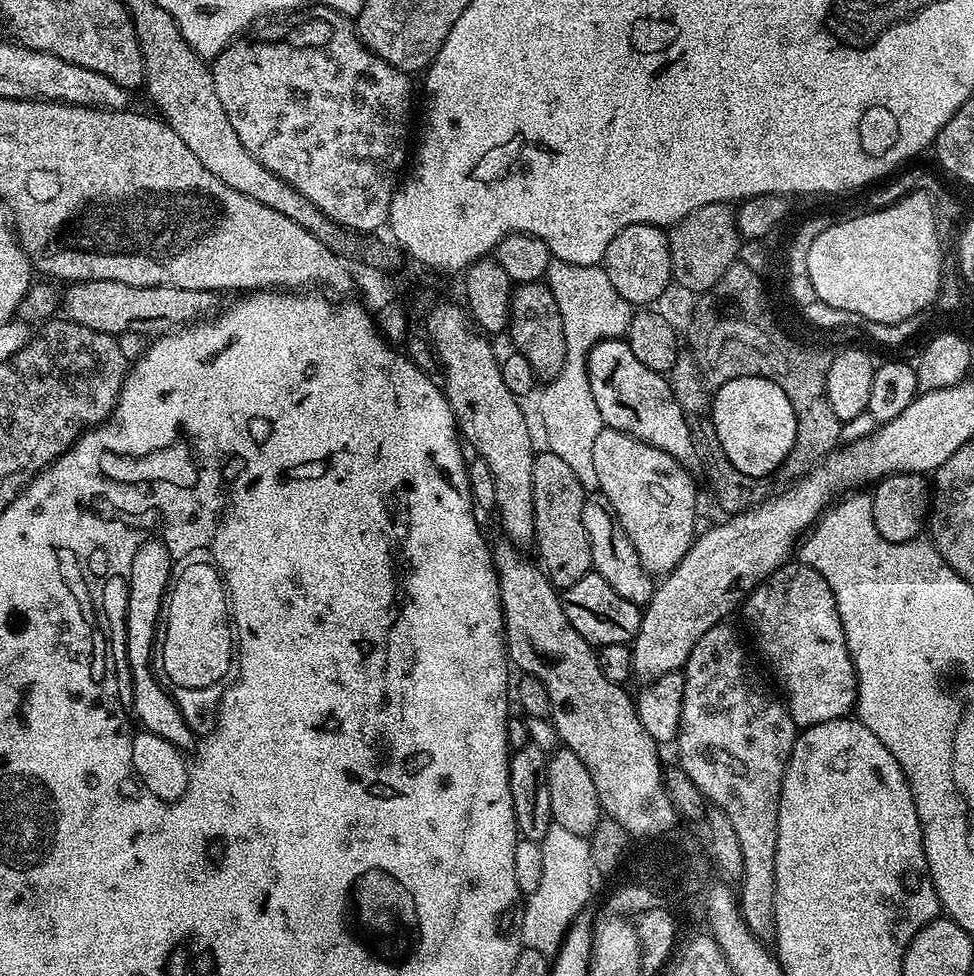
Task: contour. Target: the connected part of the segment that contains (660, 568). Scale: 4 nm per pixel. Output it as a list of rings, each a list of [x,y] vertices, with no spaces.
[[[604,427],[602,434],[598,434],[598,439],[594,441],[594,470],[598,470],[599,491],[610,498],[616,521],[630,538],[630,542],[634,542],[634,550],[638,550],[644,571],[653,578],[663,578],[676,569],[698,535],[696,484],[684,468],[687,467],[670,454],[613,428]]]

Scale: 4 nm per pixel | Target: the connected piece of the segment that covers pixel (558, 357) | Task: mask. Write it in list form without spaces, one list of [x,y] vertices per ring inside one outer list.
[[[536,281],[522,284],[513,291],[509,308],[509,334],[513,349],[530,362],[537,379],[547,382],[561,372],[562,366],[565,365],[565,330],[562,328],[558,304],[545,283]]]

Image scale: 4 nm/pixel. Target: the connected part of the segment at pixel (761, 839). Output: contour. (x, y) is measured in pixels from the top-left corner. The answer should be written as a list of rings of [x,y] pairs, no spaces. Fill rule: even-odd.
[[[721,622],[706,630],[684,663],[682,718],[674,749],[680,755],[678,766],[690,774],[705,801],[726,810],[726,818],[734,825],[742,846],[738,907],[748,929],[756,937],[767,938],[776,930],[774,858],[780,795],[798,729],[785,701],[764,685],[748,661],[744,644],[730,625]]]

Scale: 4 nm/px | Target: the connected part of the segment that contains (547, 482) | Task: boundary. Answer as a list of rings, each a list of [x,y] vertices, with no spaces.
[[[547,450],[536,452],[534,458],[534,530],[536,538],[534,549],[540,557],[538,563],[548,575],[548,580],[553,588],[563,590],[574,586],[574,582],[586,578],[586,574],[593,571],[592,555],[590,554],[590,538],[586,534],[586,526],[582,526],[582,506],[585,498],[582,482],[578,482],[574,470],[570,470],[567,462],[562,462],[558,454]]]

